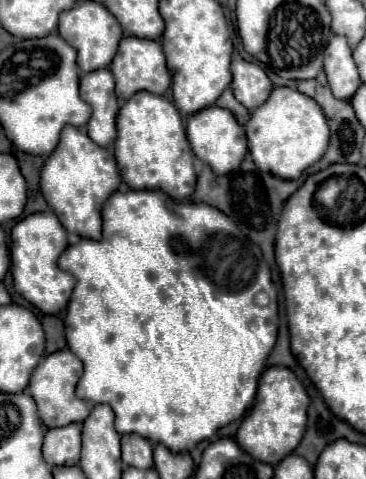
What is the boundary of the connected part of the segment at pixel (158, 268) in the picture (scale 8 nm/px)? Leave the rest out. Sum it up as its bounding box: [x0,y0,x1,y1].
[59,191,279,453]

